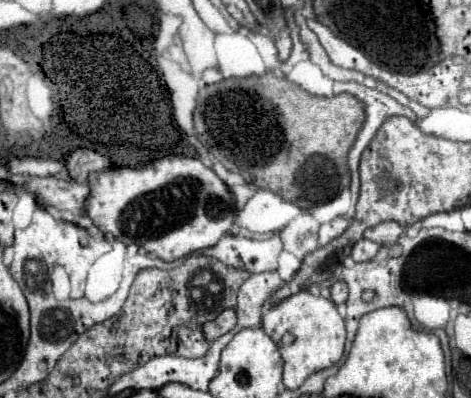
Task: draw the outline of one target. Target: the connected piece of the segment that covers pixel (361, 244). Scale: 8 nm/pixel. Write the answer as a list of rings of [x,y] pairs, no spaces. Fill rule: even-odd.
[[[361,239],[353,245],[353,251],[351,251],[351,257],[355,263],[361,263],[361,261],[371,261],[379,251],[379,245],[369,241],[369,239]]]

